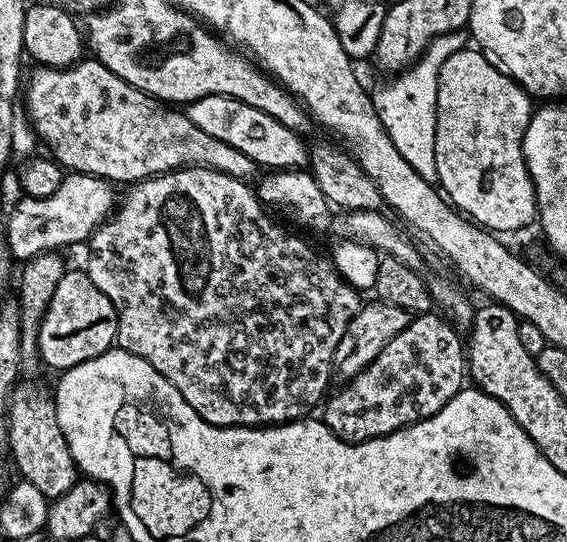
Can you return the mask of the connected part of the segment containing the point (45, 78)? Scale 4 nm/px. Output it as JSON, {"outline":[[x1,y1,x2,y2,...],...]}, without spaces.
{"outline":[[94,57,84,58,71,67,39,65,34,69,36,71,32,75,30,72,25,83,25,110,35,128,36,136,42,142,44,139,49,146,55,147,55,162,68,172,94,175,115,185,134,185,140,179,151,179,154,175,163,175,167,171,178,171,180,167,208,167,244,181,256,178,257,164,245,153,241,153,240,149,205,133,182,110,168,109,160,100,117,77,117,73,110,71]]}

